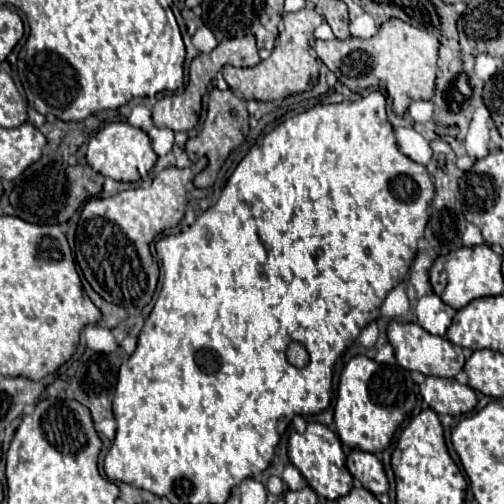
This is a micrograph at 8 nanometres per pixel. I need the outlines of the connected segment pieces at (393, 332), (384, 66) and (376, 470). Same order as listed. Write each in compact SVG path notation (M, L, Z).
M391 321L387 327L387 337L395 349L397 363L407 371L421 371L423 375L433 375L433 377L455 377L465 363L461 347L453 345L445 337L425 333L425 329L421 329L421 325L417 323Z
M389 19L379 27L379 33L371 39L331 39L315 41L313 49L317 57L337 75L337 79L351 91L361 93L369 87L381 87L393 101L393 111L403 115L411 101L431 101L435 91L437 71L437 47L439 41L427 31L411 27L401 19Z
M353 449L347 455L347 469L353 475L353 479L357 479L373 495L387 493L389 481L385 477L385 469L383 469L381 461L373 453Z

